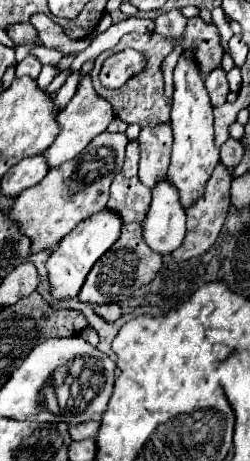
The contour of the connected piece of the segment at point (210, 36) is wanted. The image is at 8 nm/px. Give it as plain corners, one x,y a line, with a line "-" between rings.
190,17
188,27
186,27
186,39
182,47
190,47
192,41
198,41
198,49
194,53
194,59
198,61
200,69
204,75
208,75
212,69
216,69
222,61
222,55
226,49
222,47
220,41
220,31
214,23
206,23
200,17

